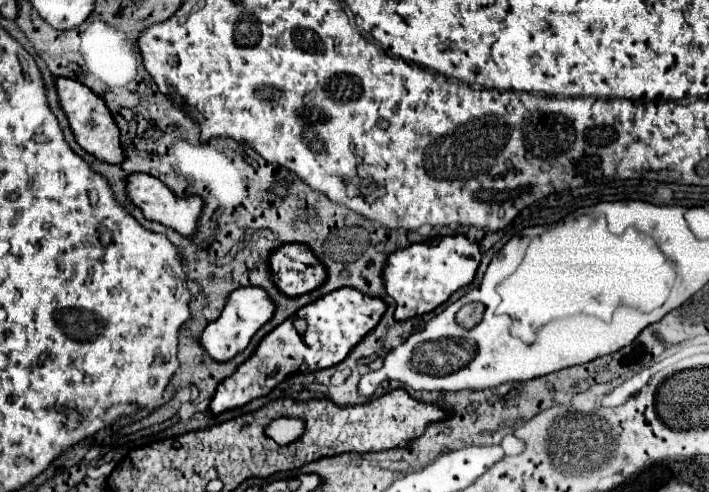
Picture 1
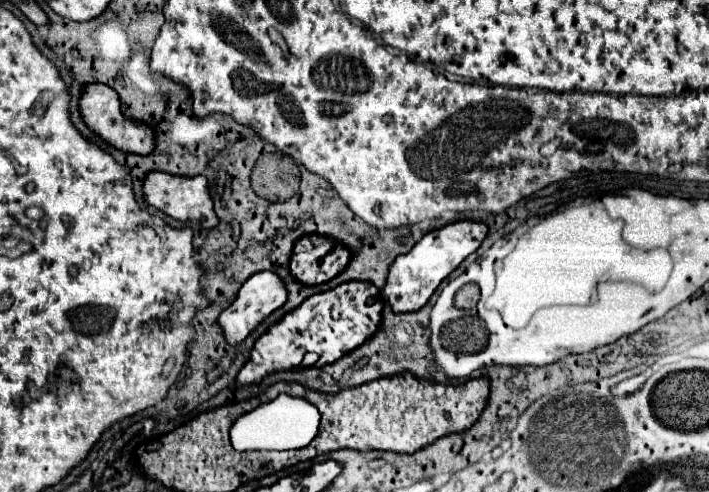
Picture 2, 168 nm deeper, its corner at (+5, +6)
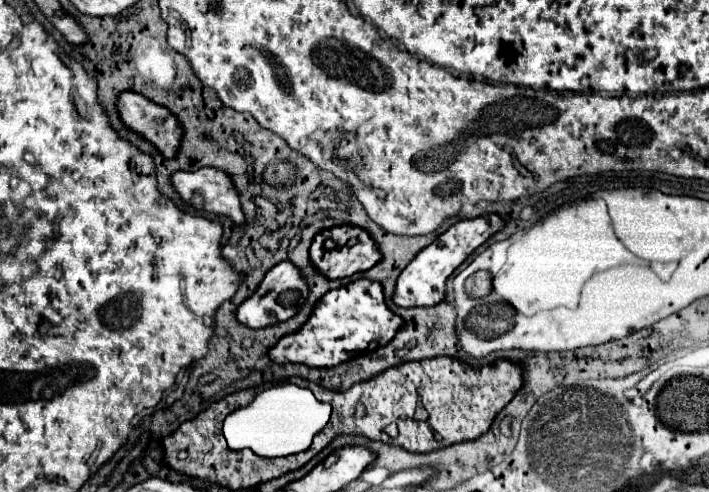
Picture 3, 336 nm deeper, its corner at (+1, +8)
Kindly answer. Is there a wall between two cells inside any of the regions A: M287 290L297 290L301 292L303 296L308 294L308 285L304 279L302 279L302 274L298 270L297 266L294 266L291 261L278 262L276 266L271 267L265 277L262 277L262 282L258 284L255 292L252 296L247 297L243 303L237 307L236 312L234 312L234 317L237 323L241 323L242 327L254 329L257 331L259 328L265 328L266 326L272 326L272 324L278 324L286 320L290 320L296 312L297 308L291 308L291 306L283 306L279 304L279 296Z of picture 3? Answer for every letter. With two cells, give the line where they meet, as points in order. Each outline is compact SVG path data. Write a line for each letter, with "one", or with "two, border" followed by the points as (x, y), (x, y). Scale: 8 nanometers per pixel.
A: one

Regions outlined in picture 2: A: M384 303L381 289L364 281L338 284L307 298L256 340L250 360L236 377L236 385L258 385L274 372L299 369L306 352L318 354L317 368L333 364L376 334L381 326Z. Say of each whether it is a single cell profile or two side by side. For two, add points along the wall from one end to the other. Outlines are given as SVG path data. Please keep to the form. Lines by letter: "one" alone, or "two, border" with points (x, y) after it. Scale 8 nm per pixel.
A: one

